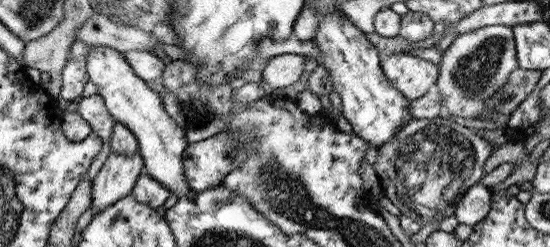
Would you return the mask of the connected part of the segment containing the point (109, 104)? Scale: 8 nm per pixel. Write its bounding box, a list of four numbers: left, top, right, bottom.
[85,46,189,197]

